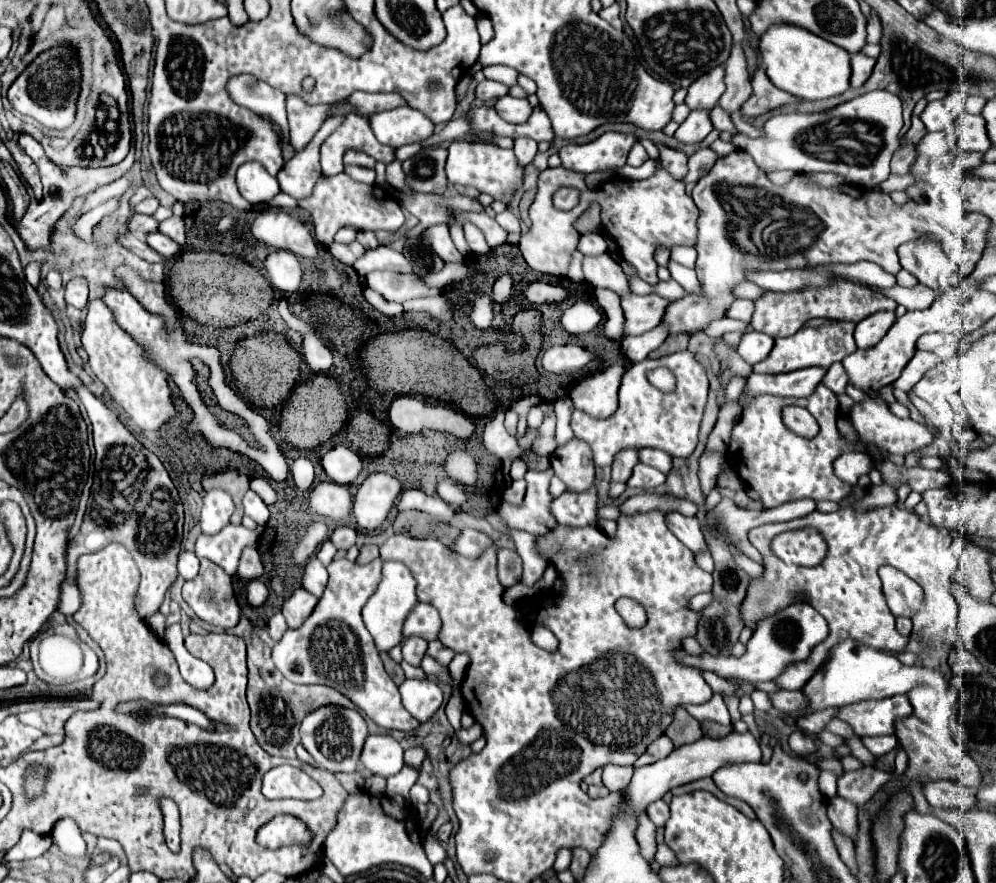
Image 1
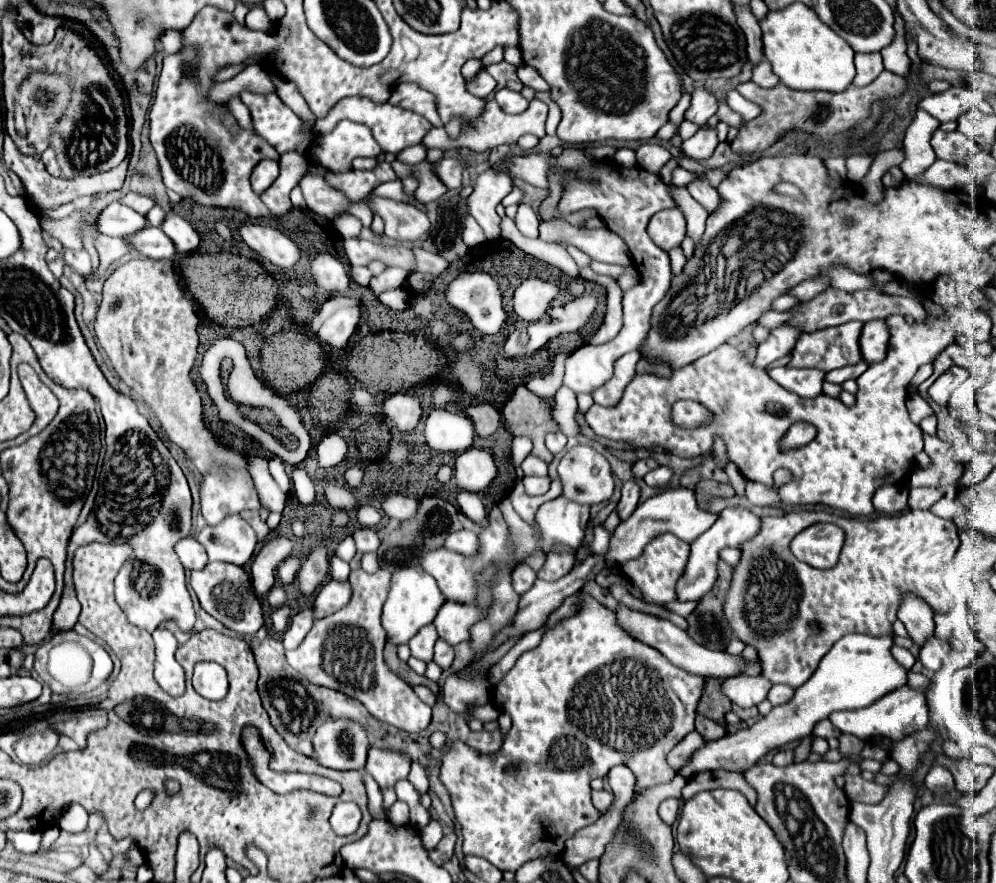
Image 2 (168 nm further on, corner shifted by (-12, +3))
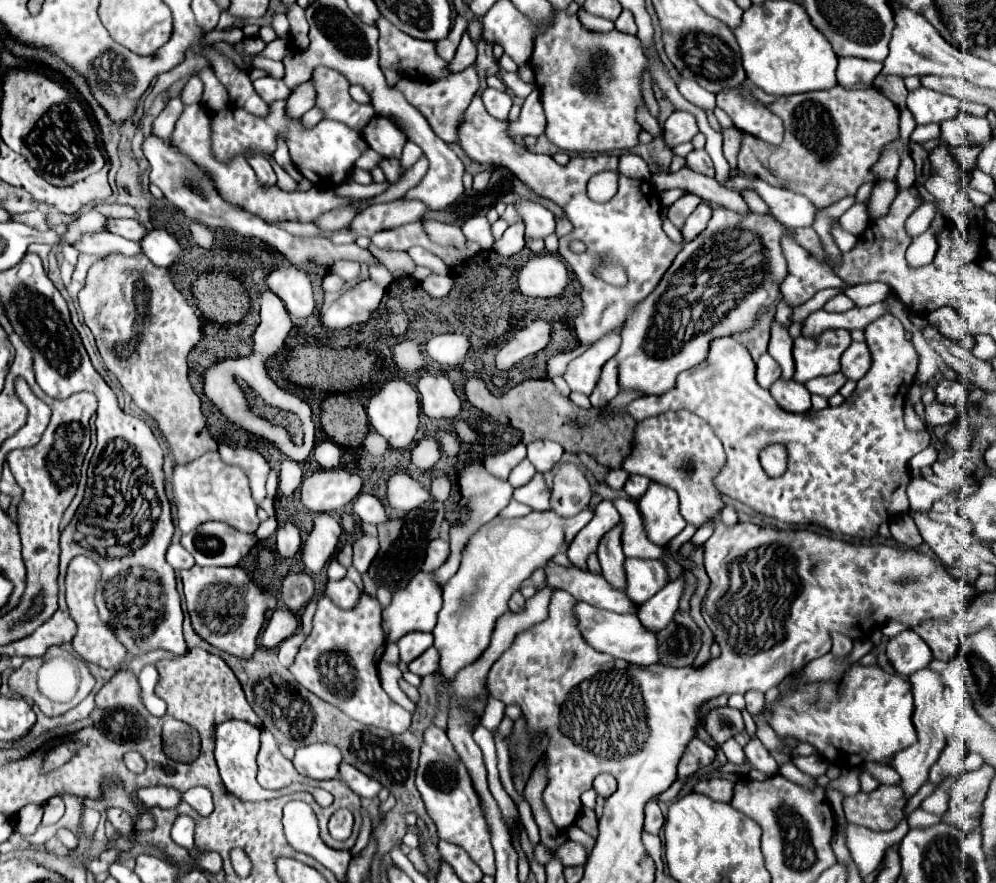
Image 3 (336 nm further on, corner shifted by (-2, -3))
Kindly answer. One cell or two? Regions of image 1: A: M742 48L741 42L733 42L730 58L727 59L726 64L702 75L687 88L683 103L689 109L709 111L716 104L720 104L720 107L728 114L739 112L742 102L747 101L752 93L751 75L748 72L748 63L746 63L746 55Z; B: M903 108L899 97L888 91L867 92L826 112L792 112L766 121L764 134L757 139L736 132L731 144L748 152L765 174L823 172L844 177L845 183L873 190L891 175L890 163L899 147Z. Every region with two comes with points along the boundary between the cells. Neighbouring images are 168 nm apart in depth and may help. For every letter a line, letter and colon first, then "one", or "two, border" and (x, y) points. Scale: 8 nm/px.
A: two, border (723, 66), (724, 76), (722, 81), (724, 89), (719, 97), (719, 103)
B: one

